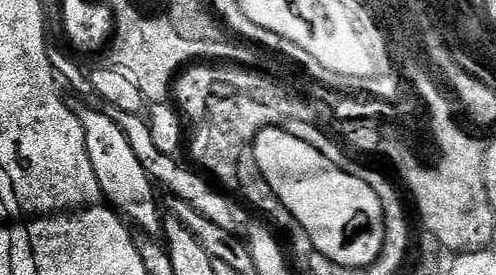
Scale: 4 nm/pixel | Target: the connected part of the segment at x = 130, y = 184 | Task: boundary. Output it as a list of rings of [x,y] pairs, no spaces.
[[[78,107],[76,111],[80,125],[84,129],[84,145],[88,149],[88,161],[92,161],[92,173],[96,173],[96,181],[100,185],[102,196],[131,228],[139,227],[146,235],[161,236],[164,221],[158,213],[160,199],[158,201],[154,196],[156,184],[144,169],[144,165],[140,165],[136,152],[132,150],[128,137],[124,137],[120,125],[112,121],[109,113],[102,111],[93,111],[90,107]]]

